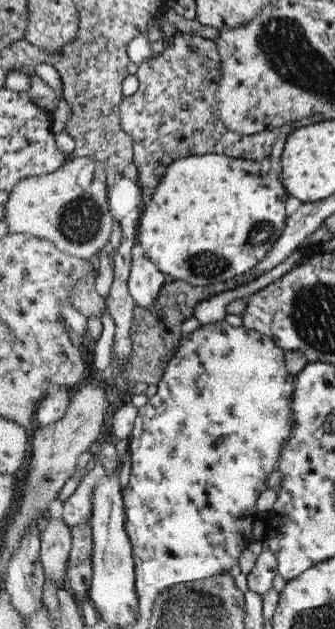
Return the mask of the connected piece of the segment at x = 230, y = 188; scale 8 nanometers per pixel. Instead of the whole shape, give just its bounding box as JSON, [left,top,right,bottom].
[139,154,289,288]

